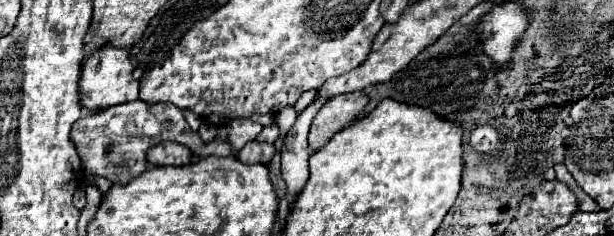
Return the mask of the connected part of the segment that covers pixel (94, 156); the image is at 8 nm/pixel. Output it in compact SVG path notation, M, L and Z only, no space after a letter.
M145 101L123 103L123 105L115 105L97 113L83 115L83 119L75 121L73 125L73 141L75 141L77 153L81 157L81 167L85 173L103 175L113 185L127 185L133 177L141 175L147 169L147 159L145 159L147 149L159 141L183 143L199 157L207 157L207 155L223 157L231 153L225 141L203 143L199 133L187 125L179 107L171 103L153 105Z

